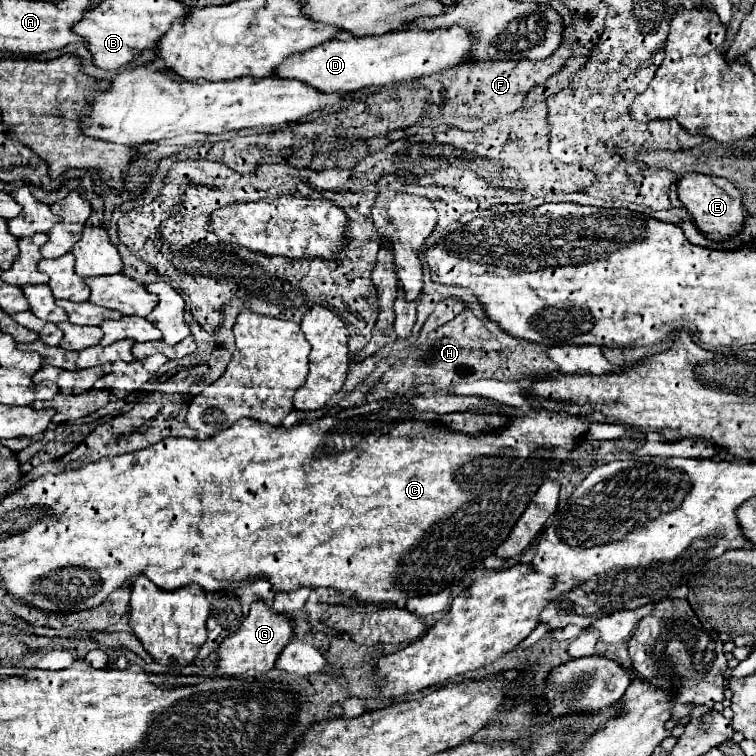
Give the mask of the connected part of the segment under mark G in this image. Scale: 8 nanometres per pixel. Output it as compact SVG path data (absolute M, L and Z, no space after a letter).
M256 603L250 609L248 619L244 619L242 629L236 631L236 635L230 635L220 643L216 649L218 655L218 665L216 665L216 677L224 679L240 679L242 675L252 675L252 673L268 673L286 643L292 639L292 621L286 615L274 613L274 609L266 607L264 603Z

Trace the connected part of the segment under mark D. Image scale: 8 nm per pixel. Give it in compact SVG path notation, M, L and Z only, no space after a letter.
M462 27L436 31L398 31L376 37L350 37L344 41L326 41L304 53L290 55L276 67L274 77L298 79L322 93L350 93L362 87L384 87L388 83L410 81L424 75L456 67L466 61L472 35Z

